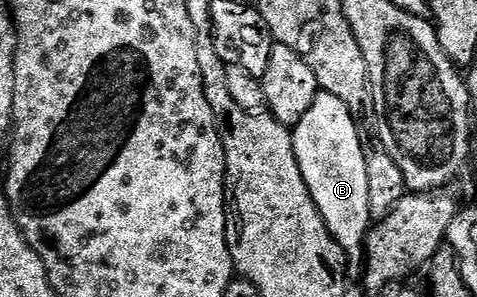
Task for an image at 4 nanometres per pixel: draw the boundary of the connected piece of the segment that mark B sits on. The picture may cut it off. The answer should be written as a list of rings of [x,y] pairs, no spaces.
[[[319,93],[310,104],[310,112],[292,130],[294,152],[302,168],[302,176],[312,193],[314,204],[326,220],[330,232],[346,252],[349,263],[365,261],[364,239],[368,237],[370,223],[370,192],[366,188],[366,160],[362,152],[357,119],[338,100],[338,96]]]

